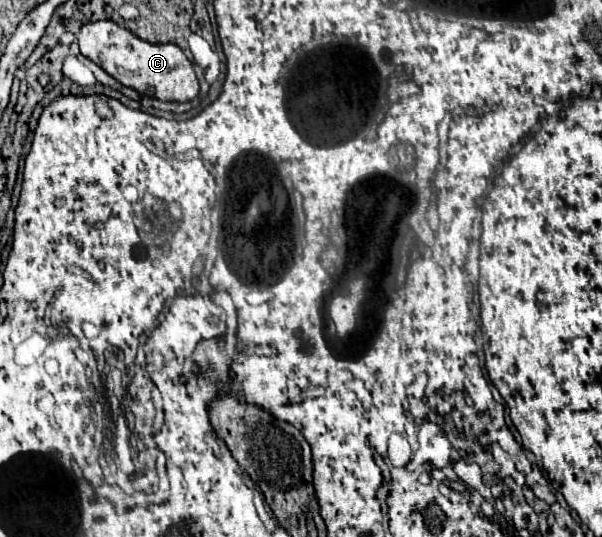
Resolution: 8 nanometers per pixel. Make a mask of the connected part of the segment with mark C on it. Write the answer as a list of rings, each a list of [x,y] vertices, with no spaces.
[[[110,19],[82,25],[76,39],[82,55],[100,65],[116,81],[142,95],[156,97],[160,101],[192,101],[200,91],[192,63],[174,43],[148,43]]]

